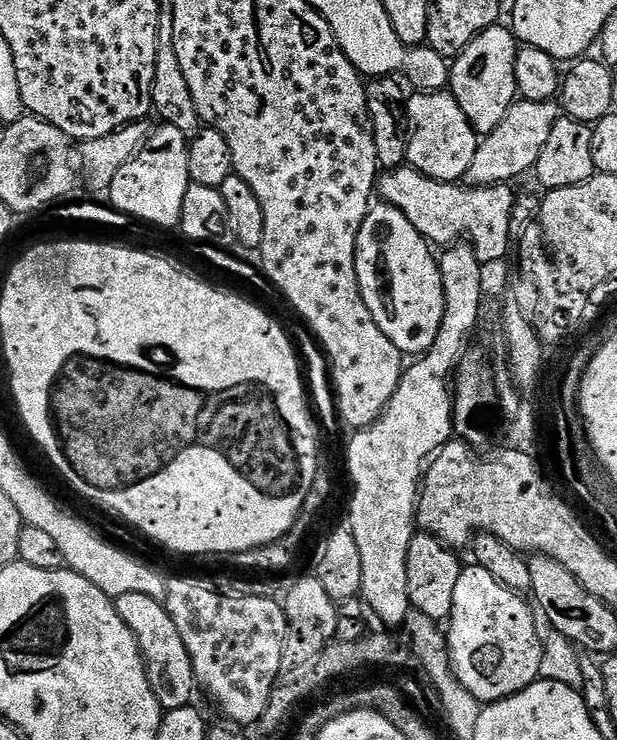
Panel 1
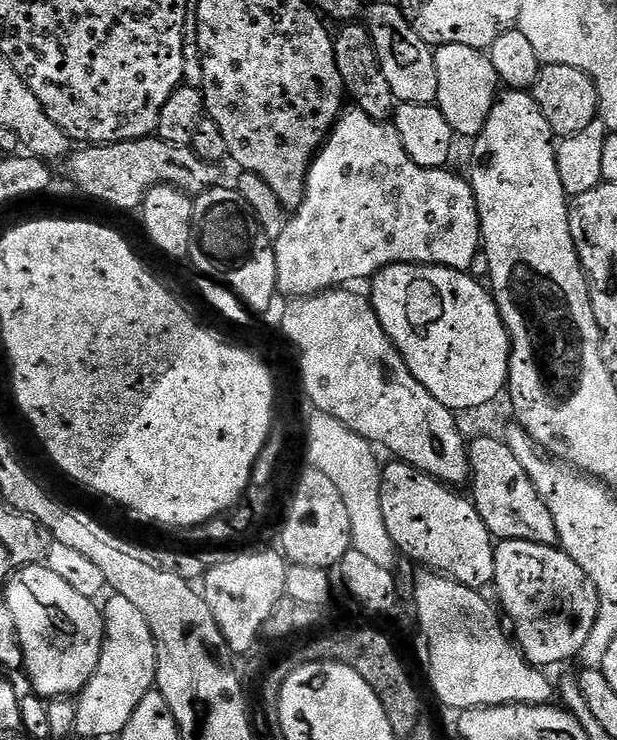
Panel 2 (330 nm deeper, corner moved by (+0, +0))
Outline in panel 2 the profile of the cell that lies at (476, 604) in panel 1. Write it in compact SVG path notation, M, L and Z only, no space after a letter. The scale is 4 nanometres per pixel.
M501 540L496 544L494 574L496 575L494 589L496 588L497 594L500 595L501 605L499 604L499 607L502 609L507 623L510 625L510 632L514 637L514 643L523 652L525 660L533 666L560 664L563 660L575 661L579 657L582 646L586 646L586 638L590 638L590 630L594 630L594 618L598 618L598 592L594 590L594 584L586 578L586 574L582 574L582 566L578 566L578 562L574 562L563 550L556 546L542 546L541 544L522 542L521 540Z

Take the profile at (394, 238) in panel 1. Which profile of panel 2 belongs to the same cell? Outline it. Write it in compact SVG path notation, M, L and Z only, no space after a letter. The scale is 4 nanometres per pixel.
M391 264L372 277L370 287L372 287L372 292L370 291L372 312L378 318L382 330L386 330L390 342L399 350L400 357L406 362L410 374L414 378L418 378L418 382L422 382L422 386L426 386L426 390L430 390L430 394L434 394L434 398L438 398L438 402L442 402L442 406L446 406L451 412L457 413L492 404L499 401L499 396L501 399L502 393L508 387L508 363L510 362L512 343L508 337L506 326L502 322L502 314L498 314L496 299L492 297L491 291L481 281L475 280L468 272L443 268L437 264Z

